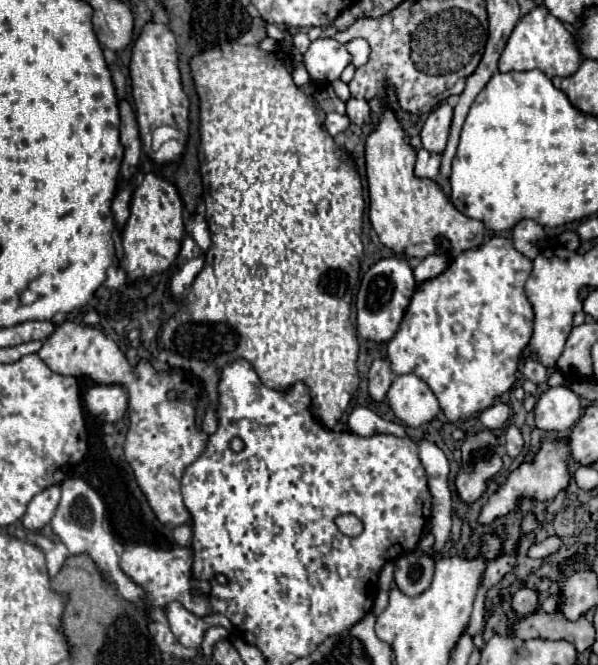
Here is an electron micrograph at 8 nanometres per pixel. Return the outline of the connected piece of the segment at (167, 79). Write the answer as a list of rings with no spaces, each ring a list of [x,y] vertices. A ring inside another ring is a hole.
[[[147,24],[133,44],[131,54],[131,90],[133,90],[133,102],[137,110],[137,124],[139,124],[139,136],[143,142],[143,152],[157,164],[171,164],[177,158],[183,156],[183,146],[177,140],[165,142],[157,152],[151,150],[151,132],[163,124],[171,124],[181,128],[185,134],[189,130],[189,98],[183,92],[181,76],[177,68],[177,42],[173,32],[165,24]]]

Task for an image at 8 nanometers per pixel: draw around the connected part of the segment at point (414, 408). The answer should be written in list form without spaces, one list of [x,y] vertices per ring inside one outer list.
[[[403,374],[393,380],[387,392],[387,402],[393,414],[411,428],[433,420],[441,410],[431,388],[413,374]]]

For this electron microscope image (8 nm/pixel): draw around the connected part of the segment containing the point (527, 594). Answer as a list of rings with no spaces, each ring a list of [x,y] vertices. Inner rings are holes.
[[[519,588],[513,594],[513,612],[519,616],[525,616],[527,612],[537,610],[537,592],[529,588]]]

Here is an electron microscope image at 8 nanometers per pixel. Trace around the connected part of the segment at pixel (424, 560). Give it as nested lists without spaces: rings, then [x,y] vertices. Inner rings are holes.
[[[413,552],[397,558],[395,584],[407,596],[425,592],[433,578],[433,560],[429,556],[415,556]]]

